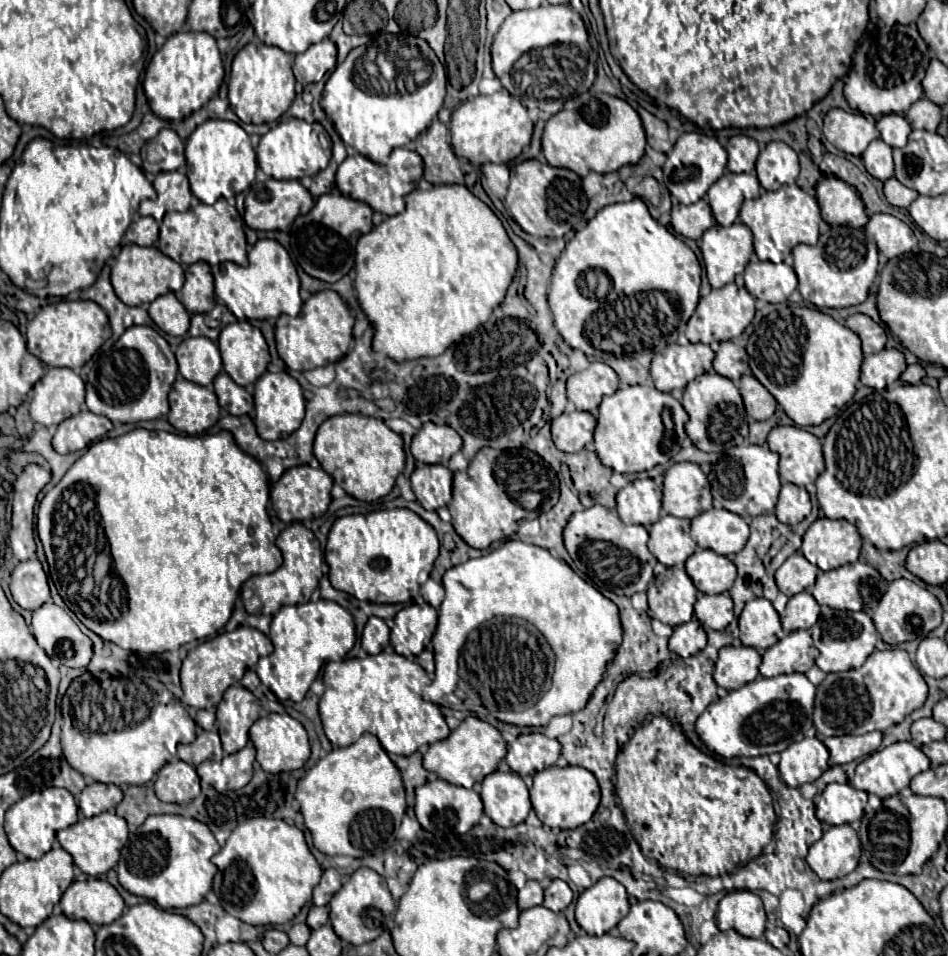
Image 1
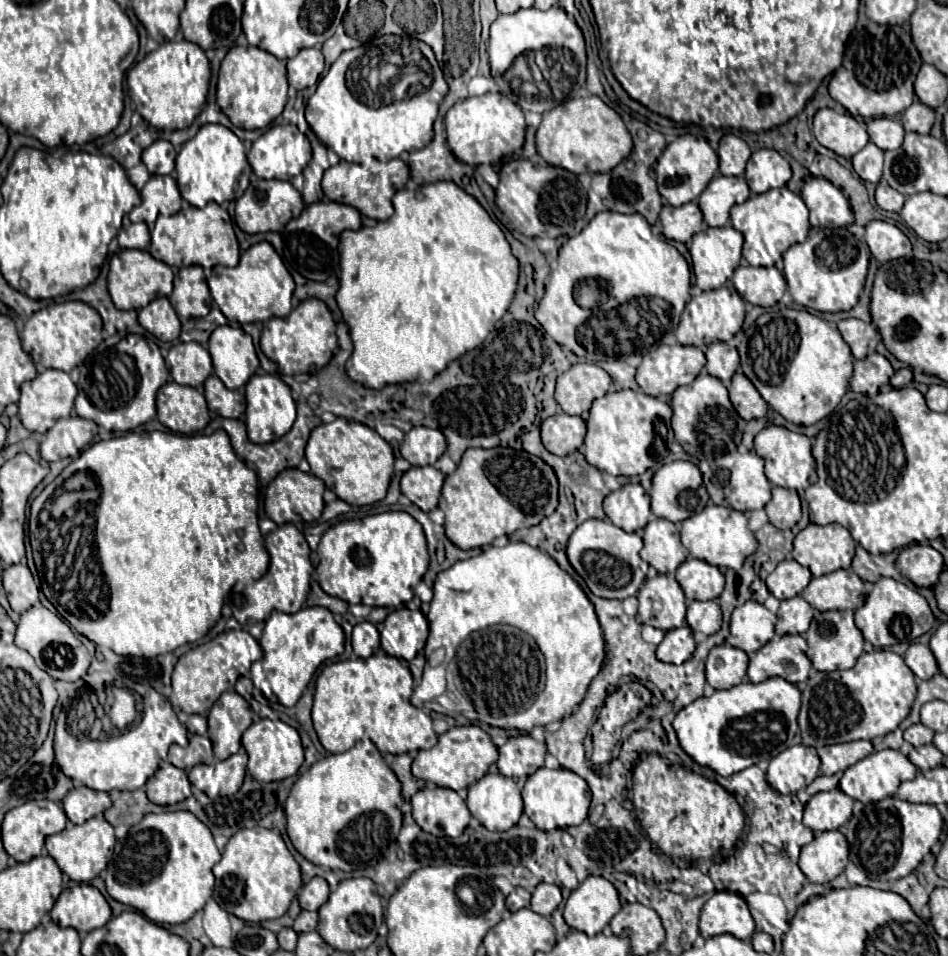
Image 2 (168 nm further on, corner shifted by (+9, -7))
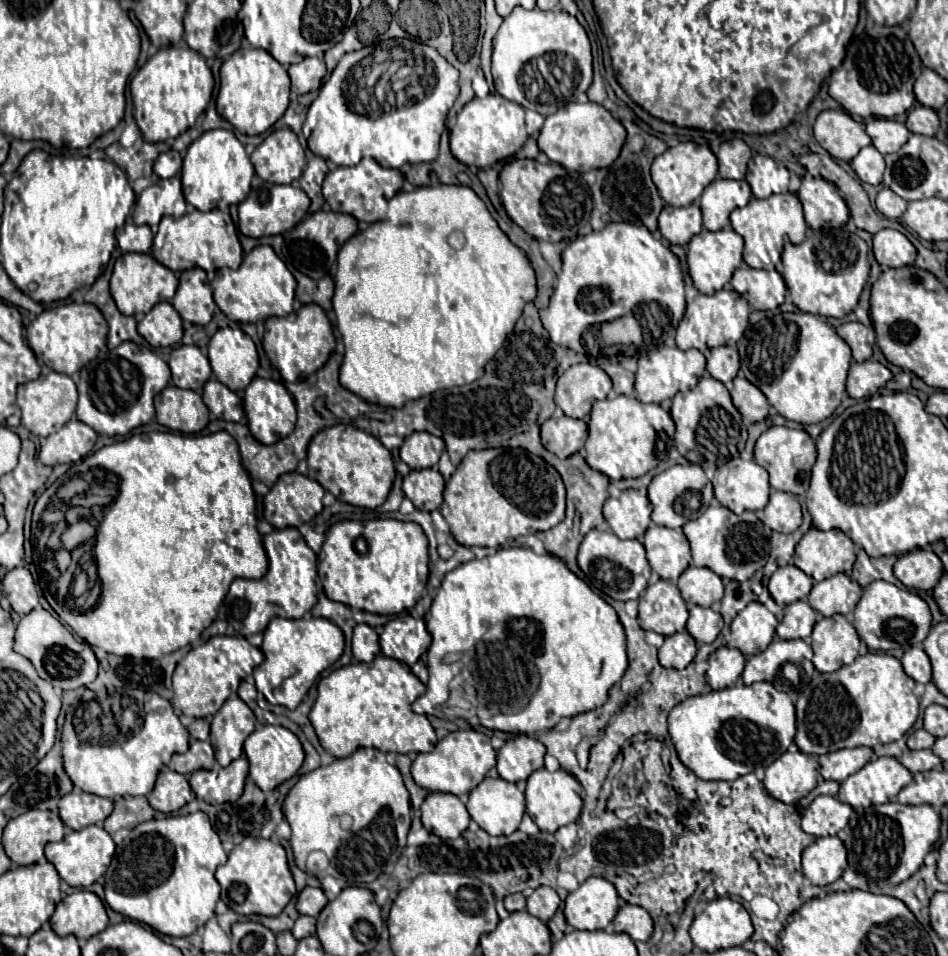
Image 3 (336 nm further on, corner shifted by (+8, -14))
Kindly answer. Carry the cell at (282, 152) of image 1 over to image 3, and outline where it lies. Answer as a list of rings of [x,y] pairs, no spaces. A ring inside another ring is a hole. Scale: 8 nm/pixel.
[[[289,128],[273,130],[251,154],[251,164],[259,178],[271,184],[291,184],[307,164],[305,150],[297,134]]]

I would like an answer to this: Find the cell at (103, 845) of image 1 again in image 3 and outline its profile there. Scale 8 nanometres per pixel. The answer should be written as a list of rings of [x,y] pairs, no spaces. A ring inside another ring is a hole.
[[[87,826],[79,832],[75,830],[67,830],[65,838],[59,842],[49,842],[45,846],[45,858],[57,868],[59,876],[75,888],[87,888],[91,884],[95,884],[109,868],[111,858],[115,852],[115,842],[113,838],[99,826]]]

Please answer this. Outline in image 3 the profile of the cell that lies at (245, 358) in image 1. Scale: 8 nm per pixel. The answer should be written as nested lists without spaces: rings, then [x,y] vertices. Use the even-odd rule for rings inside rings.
[[[239,328],[215,332],[209,342],[209,362],[217,380],[233,392],[245,390],[259,368],[255,342]]]

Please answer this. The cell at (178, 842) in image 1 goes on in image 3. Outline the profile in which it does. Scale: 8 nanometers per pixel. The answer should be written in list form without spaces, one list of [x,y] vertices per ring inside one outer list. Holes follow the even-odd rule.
[[[195,812],[187,816],[147,820],[135,826],[117,848],[113,862],[105,874],[105,900],[115,912],[131,920],[149,924],[159,934],[189,936],[213,916],[215,904],[219,900],[219,884],[215,880],[215,870],[225,862],[227,854],[221,846],[217,832],[211,828],[207,814]]]

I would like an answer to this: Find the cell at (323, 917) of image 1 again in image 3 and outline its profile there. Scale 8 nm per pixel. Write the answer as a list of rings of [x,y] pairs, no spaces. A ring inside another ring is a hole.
[[[299,916],[297,918],[297,922],[295,922],[295,926],[293,926],[293,936],[297,938],[297,940],[301,940],[301,938],[305,938],[305,936],[315,936],[315,918],[311,918],[311,916]]]

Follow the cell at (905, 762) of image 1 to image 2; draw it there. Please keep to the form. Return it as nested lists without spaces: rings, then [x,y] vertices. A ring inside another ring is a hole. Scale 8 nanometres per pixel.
[[[884,749],[884,751],[876,751],[868,757],[864,757],[862,761],[850,765],[842,779],[840,779],[840,789],[850,795],[852,799],[858,799],[862,803],[874,803],[874,801],[882,801],[886,797],[892,797],[898,789],[898,785],[902,781],[910,781],[916,775],[916,767],[910,763],[910,759],[906,755],[902,755],[900,751],[894,749]]]

